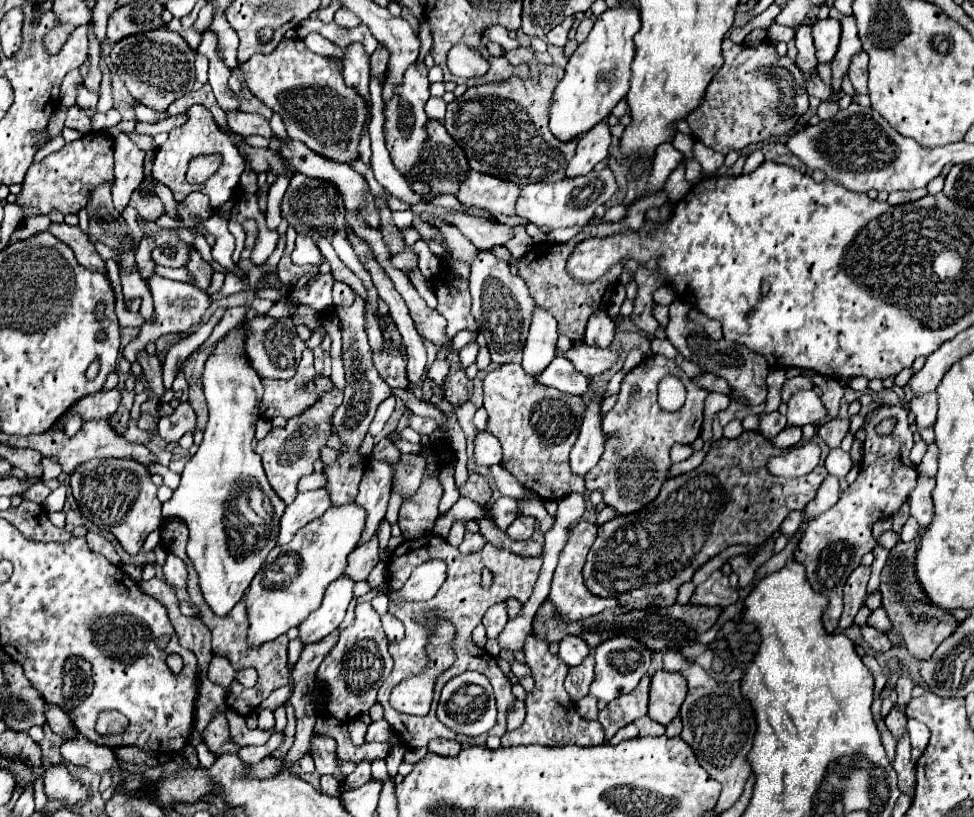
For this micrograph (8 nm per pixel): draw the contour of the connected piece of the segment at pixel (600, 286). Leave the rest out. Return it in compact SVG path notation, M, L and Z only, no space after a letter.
M585 226L585 230L581 234L577 234L573 240L569 240L565 244L551 242L549 248L547 246L535 246L523 258L519 258L519 260L511 258L511 264L519 262L519 276L527 282L529 294L533 296L535 304L539 308L545 308L547 312L551 312L555 316L557 324L559 324L559 332L567 334L575 344L581 342L589 316L593 312L597 312L597 308L601 310L601 308L607 306L607 304L603 304L603 300L607 298L607 292L615 286L615 282L617 282L617 278L623 270L623 264L625 264L625 260L621 260L621 264L615 264L603 278L599 278L595 282L579 282L579 280L571 278L567 274L567 268L565 268L567 260L569 260L571 252L575 250L575 246L589 236L597 236L597 228Z

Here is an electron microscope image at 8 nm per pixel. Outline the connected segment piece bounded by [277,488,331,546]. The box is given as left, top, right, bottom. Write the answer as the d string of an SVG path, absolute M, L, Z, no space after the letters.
M323 488L313 490L313 492L303 492L295 498L293 504L285 508L285 514L279 520L279 534L277 534L277 546L287 544L291 536L311 520L319 518L327 508L331 506L329 498L325 496Z

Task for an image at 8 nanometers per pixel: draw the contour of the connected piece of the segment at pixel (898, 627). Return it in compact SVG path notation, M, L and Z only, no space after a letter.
M897 542L887 558L887 564L881 572L881 596L883 608L893 622L895 632L903 638L911 656L919 660L927 660L931 652L957 628L957 622L951 618L949 612L943 612L929 604L925 592L921 592L915 572L913 572L913 556L915 556L915 542Z

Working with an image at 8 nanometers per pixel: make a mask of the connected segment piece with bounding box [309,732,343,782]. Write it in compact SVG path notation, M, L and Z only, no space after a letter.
M313 732L311 738L311 746L309 746L309 754L315 760L315 770L319 776L323 774L331 774L335 776L339 782L343 780L339 776L339 768L337 768L337 754L335 754L335 740L329 736L321 736L317 732Z

